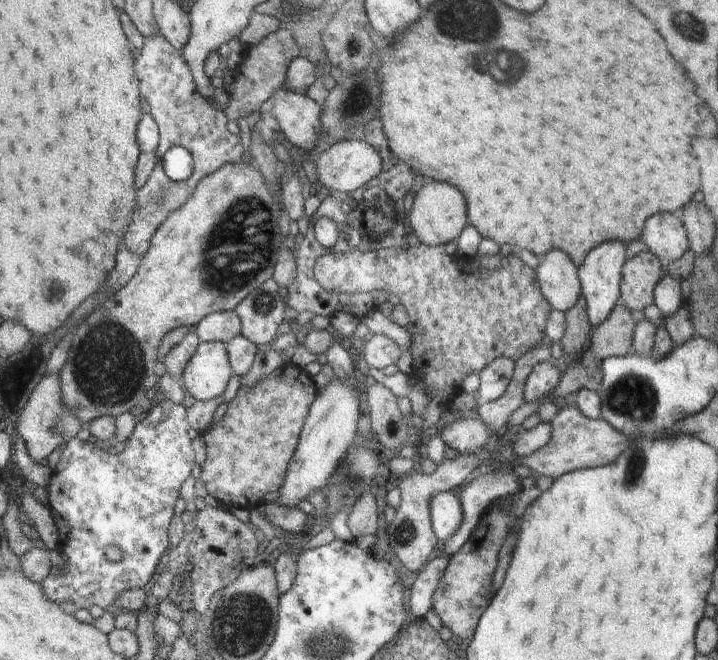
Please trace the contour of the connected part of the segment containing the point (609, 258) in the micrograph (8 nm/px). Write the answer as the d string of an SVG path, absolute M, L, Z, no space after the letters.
M622 242L596 246L592 252L588 252L582 266L578 267L581 294L586 300L587 314L592 325L602 324L620 300L622 268L626 264L626 246L627 244Z

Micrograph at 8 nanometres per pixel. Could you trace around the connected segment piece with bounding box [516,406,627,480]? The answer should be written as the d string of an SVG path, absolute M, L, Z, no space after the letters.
M575 406L557 413L550 426L552 426L550 440L530 456L516 460L516 464L524 465L533 473L548 476L552 480L574 470L608 466L626 448L627 438L622 432L614 430L607 420L602 418L594 420L584 416Z

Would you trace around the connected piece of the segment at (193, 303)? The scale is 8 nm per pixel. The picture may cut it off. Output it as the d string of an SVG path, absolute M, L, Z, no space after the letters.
M247 159L240 164L228 162L214 174L204 176L188 202L168 214L155 232L130 284L120 288L116 294L113 292L112 298L90 312L76 330L68 358L58 373L58 380L66 408L74 412L85 427L100 416L116 418L136 404L148 402L159 382L160 375L156 373L158 348L167 332L184 325L194 327L213 312L234 311L236 305L254 288L272 279L282 247L279 229L282 210L266 188L264 176L250 163Z

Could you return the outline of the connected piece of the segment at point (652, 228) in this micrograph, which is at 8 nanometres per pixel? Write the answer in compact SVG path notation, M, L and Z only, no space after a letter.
M674 213L652 215L645 222L640 238L649 251L662 260L678 260L689 249L683 221Z

